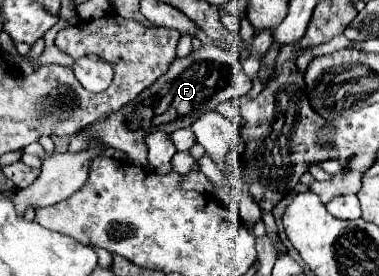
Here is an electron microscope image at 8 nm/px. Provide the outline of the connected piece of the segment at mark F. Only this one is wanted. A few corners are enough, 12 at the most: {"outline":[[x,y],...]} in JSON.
{"outline":[[203,46],[131,104],[69,138],[147,166],[145,136],[253,88],[237,52]]}

